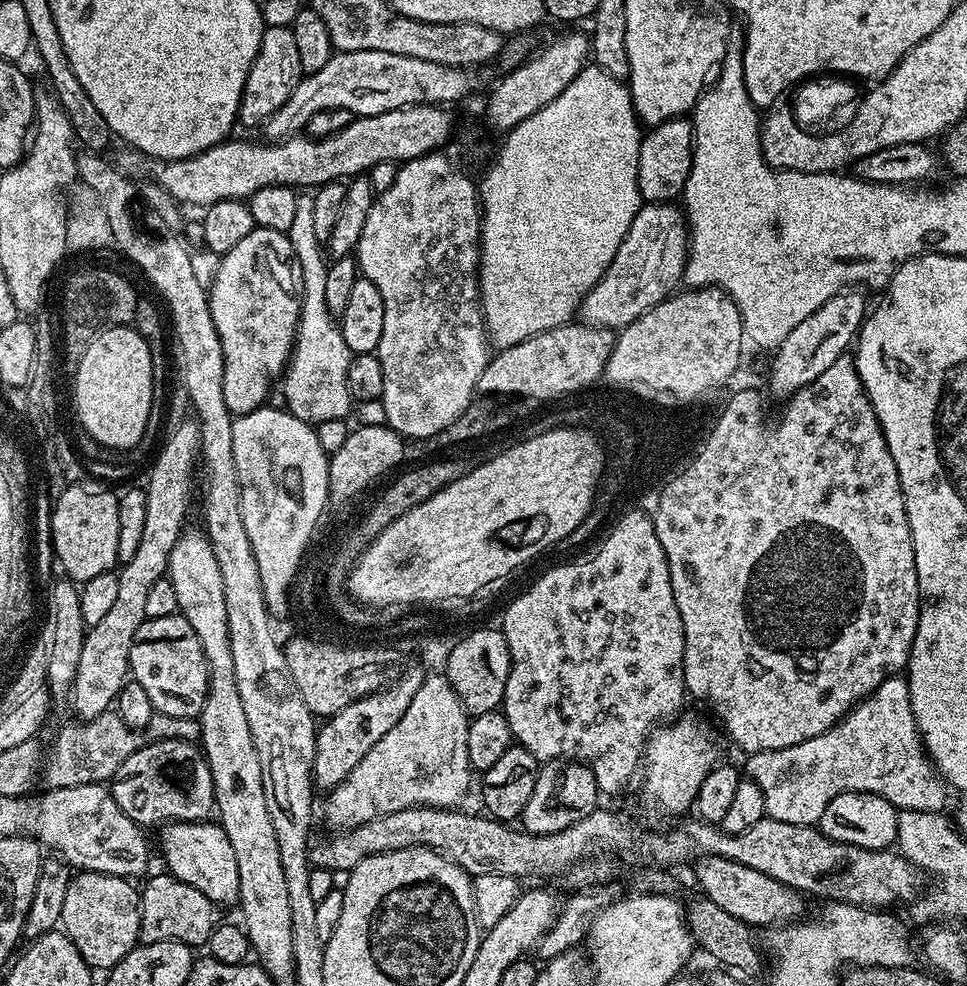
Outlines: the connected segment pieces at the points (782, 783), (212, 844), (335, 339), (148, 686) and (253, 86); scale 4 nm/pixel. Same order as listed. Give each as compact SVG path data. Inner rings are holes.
M900 674L882 682L830 730L789 748L751 753L745 760L747 779L762 790L765 816L778 822L819 825L822 810L840 792L878 794L897 810L915 812L944 812L944 799L950 796L920 741L908 701L908 681Z
M181 820L163 825L159 832L167 871L171 875L202 890L217 906L235 905L239 901L238 858L234 858L234 846L230 846L230 838L226 838L219 823Z
M298 195L298 210L294 214L291 235L300 236L298 259L304 275L304 295L300 306L300 324L296 327L296 342L282 383L285 386L287 411L302 418L302 422L315 426L345 419L349 415L347 412L354 408L353 398L346 386L346 370L354 354L346 346L346 338L342 338L337 317L326 306L328 264L322 242L318 234L314 234L314 202L311 195Z
M184 616L145 618L142 626L138 626L138 634L134 634L128 667L131 679L146 690L153 709L159 715L177 716L183 720L199 717L208 697L208 663L202 642L198 642Z
M282 25L265 27L260 43L260 53L254 58L250 66L250 74L246 78L240 103L239 123L245 124L248 128L259 129L282 106L282 102L290 98L294 86L298 86L301 75L298 45L294 42L291 27Z

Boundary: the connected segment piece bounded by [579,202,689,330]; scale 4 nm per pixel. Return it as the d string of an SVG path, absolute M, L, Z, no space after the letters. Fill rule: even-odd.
M641 203L638 214L634 214L634 222L630 222L630 230L626 230L622 246L618 246L618 254L614 254L614 262L610 262L606 274L602 274L580 306L583 323L619 330L658 302L667 300L684 279L688 237L687 219L675 203Z

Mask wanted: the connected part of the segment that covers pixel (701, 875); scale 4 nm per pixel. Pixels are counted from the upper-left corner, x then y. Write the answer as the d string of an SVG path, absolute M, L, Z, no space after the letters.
M701 856L695 864L696 880L700 883L699 891L708 896L710 902L722 906L726 914L734 914L734 918L757 929L767 929L769 926L783 926L801 917L798 915L802 912L803 899L795 888L786 886L750 866L742 866L721 856Z

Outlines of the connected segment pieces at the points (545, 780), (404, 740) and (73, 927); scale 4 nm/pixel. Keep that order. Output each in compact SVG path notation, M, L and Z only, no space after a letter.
M550 760L540 765L538 782L534 782L534 794L530 794L530 802L526 802L522 817L522 828L533 836L546 836L565 832L574 822L586 818L597 811L596 799L602 793L596 785L596 779L587 764L578 760Z
M425 675L414 702L406 706L406 714L370 746L370 754L350 770L348 777L327 793L324 816L332 830L357 828L375 816L417 806L455 809L463 805L460 803L474 777L466 750L469 719L447 675Z
M81 871L73 875L66 902L62 905L60 924L64 935L71 938L78 954L93 970L110 970L140 938L140 893L131 879L101 872Z

